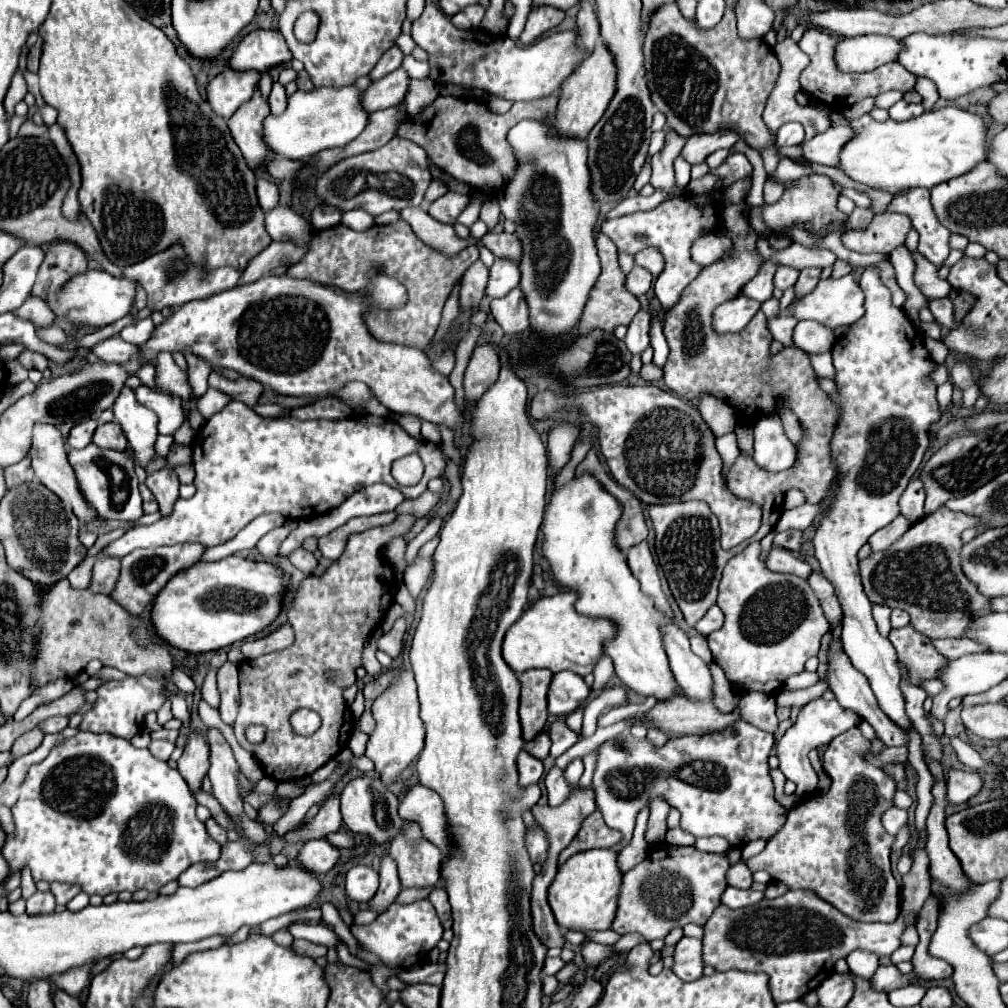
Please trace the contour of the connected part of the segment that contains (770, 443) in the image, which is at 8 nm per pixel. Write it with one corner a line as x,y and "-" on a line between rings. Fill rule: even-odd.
764,416
754,426
754,460
758,466
778,472
794,464
796,448
786,438
780,416

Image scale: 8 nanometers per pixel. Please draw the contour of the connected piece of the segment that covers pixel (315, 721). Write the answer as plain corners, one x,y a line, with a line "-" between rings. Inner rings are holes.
298,708
292,716
290,716
290,724
294,728
296,734
300,736
310,736
320,728
320,716
314,710
308,708

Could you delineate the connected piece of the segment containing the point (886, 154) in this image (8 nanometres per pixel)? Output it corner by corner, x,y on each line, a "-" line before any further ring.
956,106
930,110
904,122
896,122
892,118
886,122
876,122
870,114
864,114
856,120
846,118
846,124
854,134
842,146
836,168
854,182
890,194
916,186
934,188
936,184
966,174
974,168
974,164
986,160
988,152
984,120

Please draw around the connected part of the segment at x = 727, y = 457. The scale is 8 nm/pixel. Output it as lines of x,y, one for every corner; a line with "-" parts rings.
726,434
726,436
720,436
716,438
716,448
724,460
724,472
732,466
734,462
734,456
738,456
738,444
736,444
736,434

